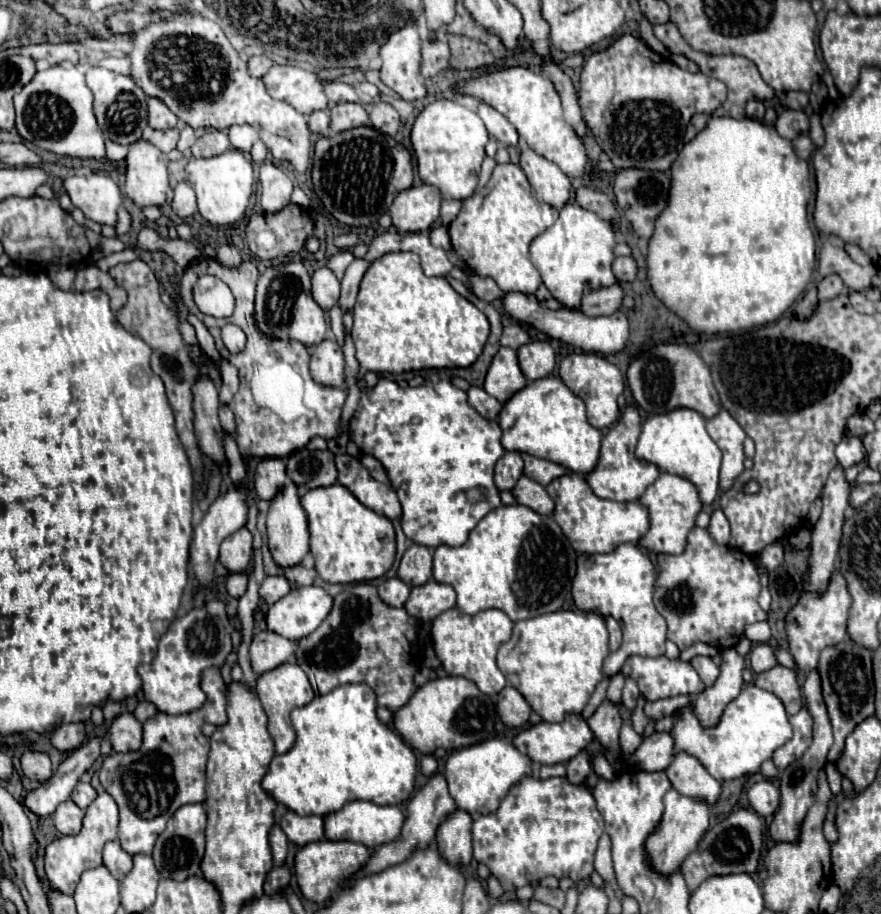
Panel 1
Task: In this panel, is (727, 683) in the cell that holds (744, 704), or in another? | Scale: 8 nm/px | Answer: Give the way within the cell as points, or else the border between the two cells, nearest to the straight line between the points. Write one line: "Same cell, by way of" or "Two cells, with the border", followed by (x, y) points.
Two cells, with the border (693, 705), (694, 714), (705, 729), (717, 726), (726, 706), (740, 695), (744, 684)

